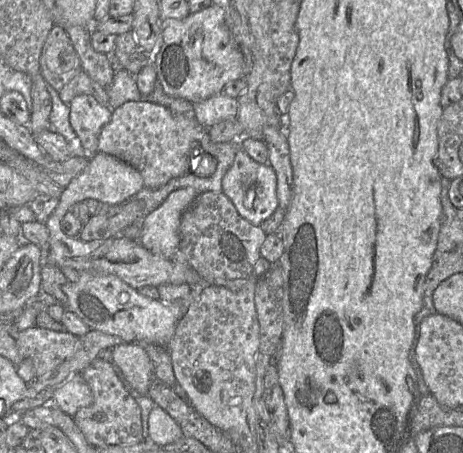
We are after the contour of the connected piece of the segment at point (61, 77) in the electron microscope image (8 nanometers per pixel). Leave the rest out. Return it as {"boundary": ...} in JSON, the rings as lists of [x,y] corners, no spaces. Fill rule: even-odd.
{"boundary":[[[54,24],[41,51],[39,64],[45,81],[61,90],[80,70],[81,62],[65,29]]]}

